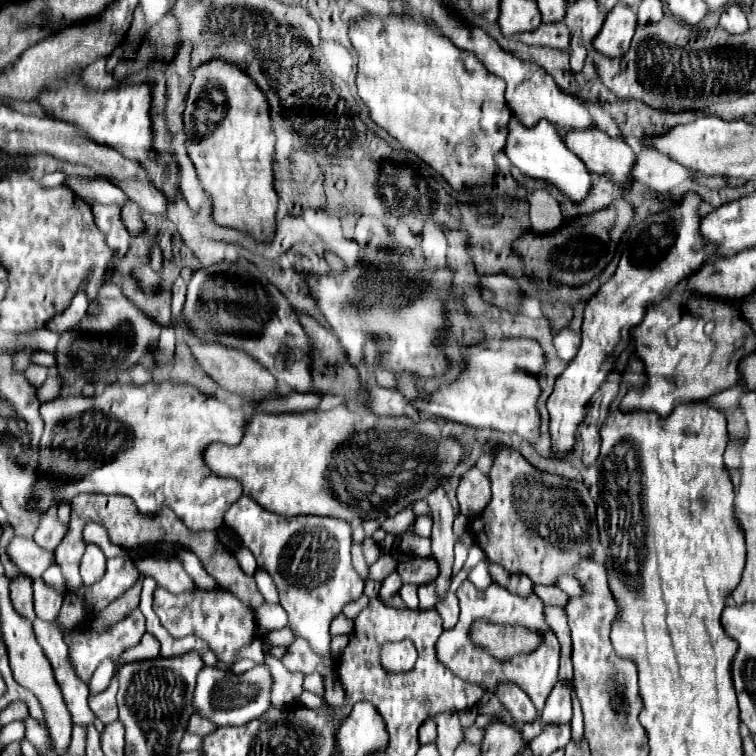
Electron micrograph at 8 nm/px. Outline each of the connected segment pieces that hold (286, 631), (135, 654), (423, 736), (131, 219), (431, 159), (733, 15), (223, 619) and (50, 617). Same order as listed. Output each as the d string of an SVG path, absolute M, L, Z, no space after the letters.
M287 626L282 629L267 633L266 640L268 645L291 644L294 641L294 635Z
M146 633L138 645L126 649L120 659L116 661L116 669L120 665L126 665L126 663L132 663L132 661L142 661L146 657L158 657L160 655L160 643L156 641L156 637L152 637L150 633Z
M430 719L420 727L420 745L428 745L436 739L436 723Z
M128 201L126 207L122 207L122 223L128 227L128 231L136 237L142 229L142 221L138 215L138 205L134 201Z
M366 13L350 25L350 41L358 53L358 95L370 109L376 125L386 129L404 149L416 153L436 169L454 189L490 185L498 175L496 155L504 151L512 111L504 99L504 81L488 75L474 53L458 49L450 39L422 23L402 17L376 17Z
M728 5L720 15L720 27L728 33L744 33L748 29L744 11L738 5Z
M158 587L154 593L154 611L160 617L160 623L172 637L196 635L208 643L208 647L216 653L216 657L224 663L234 663L234 655L238 649L250 645L258 637L258 627L254 623L254 611L244 605L238 597L234 597L228 589L202 591L194 589L188 593L168 593Z
M42 577L34 581L34 605L36 615L46 621L54 621L64 601L64 591L50 587Z

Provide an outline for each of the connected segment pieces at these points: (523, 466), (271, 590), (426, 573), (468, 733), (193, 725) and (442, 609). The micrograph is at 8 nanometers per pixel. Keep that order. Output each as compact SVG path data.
M514 449L496 451L494 465L490 471L490 481L492 481L492 501L484 509L484 513L472 519L468 525L474 543L486 553L486 559L490 563L498 563L512 573L520 571L528 575L534 583L554 585L558 575L570 573L578 561L592 555L592 543L598 541L596 503L582 481L570 481L558 475L542 473L534 469Z
M258 569L256 575L254 575L254 579L256 579L258 591L262 593L264 601L266 603L278 603L278 591L276 591L276 585L274 585L272 577L264 569Z
M412 557L404 563L398 563L396 571L400 573L404 583L414 583L414 585L422 585L422 583L432 583L438 575L438 565L434 559L418 559Z
M472 725L472 727L468 727L468 729L462 729L462 733L464 733L462 741L472 743L472 745L478 745L478 743L482 741L482 733L484 733L484 729L478 729L476 725Z
M192 715L190 721L188 721L188 727L186 727L186 733L194 733L194 735L208 735L210 731L214 731L214 725L210 725L210 721L204 721L200 719L198 715Z
M448 593L448 595L440 601L440 605L436 605L436 609L438 609L438 613L440 613L442 621L444 621L444 629L450 629L450 627L456 625L460 613L457 597L454 597L452 593Z

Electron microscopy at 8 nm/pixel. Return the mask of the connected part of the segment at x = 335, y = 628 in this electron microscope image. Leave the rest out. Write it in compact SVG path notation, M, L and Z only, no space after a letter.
M338 615L338 617L330 623L330 635L340 635L340 633L350 635L350 631L352 631L352 621L346 619L344 615Z

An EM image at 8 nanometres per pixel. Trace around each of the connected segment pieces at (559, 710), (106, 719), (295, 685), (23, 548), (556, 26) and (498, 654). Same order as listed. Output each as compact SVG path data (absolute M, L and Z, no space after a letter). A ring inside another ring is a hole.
M556 683L556 687L552 689L552 693L548 695L548 701L544 705L542 711L542 723L550 725L562 725L562 723L570 723L572 719L572 697L570 697L570 689L562 683Z
M114 677L112 683L110 683L110 687L108 687L104 693L100 693L100 695L96 695L96 697L90 697L90 703L88 703L88 705L90 705L92 713L94 713L104 725L110 725L112 721L118 719L116 691L118 691L118 681L116 681L116 677Z
M264 655L264 657L264 663L272 673L272 707L288 709L300 699L304 675L286 671L284 665L272 655Z
M14 537L6 547L6 553L22 573L34 579L40 577L50 565L54 565L54 555L38 547L32 537Z
M562 21L542 23L538 29L530 33L520 33L518 39L530 47L550 47L550 49L560 49L560 51L568 51L568 45L570 45L568 27Z
M480 619L472 623L470 639L476 647L484 649L494 659L508 661L518 653L530 653L538 649L538 645L544 641L544 631L528 627L494 625Z

